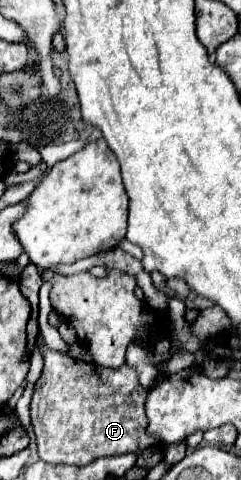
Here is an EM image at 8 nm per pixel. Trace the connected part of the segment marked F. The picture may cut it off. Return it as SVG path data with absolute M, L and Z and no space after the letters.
M41 344L45 366L33 392L31 422L37 436L39 458L47 464L91 464L101 456L137 452L161 444L157 436L147 434L145 398L149 394L137 380L131 366L115 370L87 366L67 358Z

